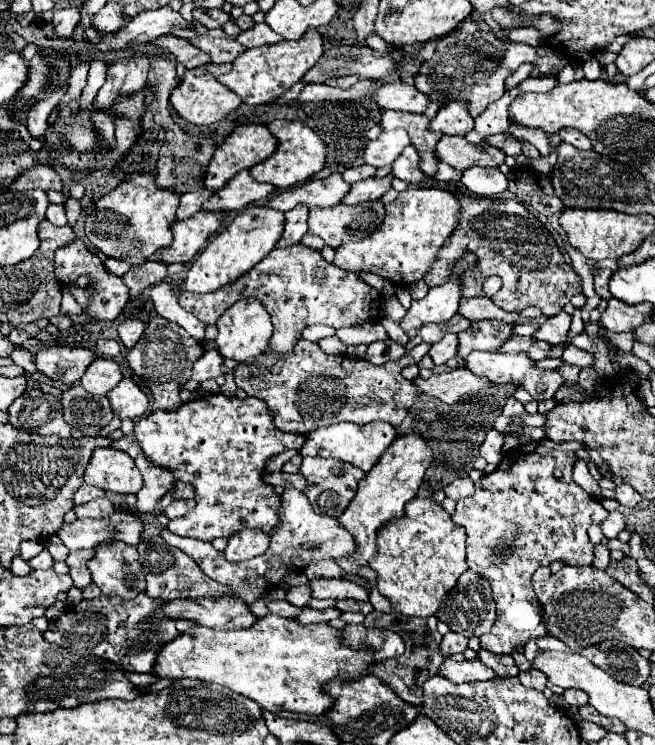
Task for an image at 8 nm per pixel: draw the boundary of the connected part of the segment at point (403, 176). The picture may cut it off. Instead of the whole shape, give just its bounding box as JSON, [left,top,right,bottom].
[391,146,425,184]

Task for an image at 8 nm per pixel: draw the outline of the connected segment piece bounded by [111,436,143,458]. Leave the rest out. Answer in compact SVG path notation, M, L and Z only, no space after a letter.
M123 436L123 438L119 438L119 440L113 440L111 446L113 446L115 450L127 452L131 458L137 458L137 454L143 452L141 446L137 444L137 438L135 438L135 436Z

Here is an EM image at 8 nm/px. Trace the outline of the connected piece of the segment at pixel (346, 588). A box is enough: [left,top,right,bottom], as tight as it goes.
[309,578,369,600]

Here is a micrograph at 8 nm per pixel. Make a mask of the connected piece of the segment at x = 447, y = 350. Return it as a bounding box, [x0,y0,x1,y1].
[429,334,457,366]

